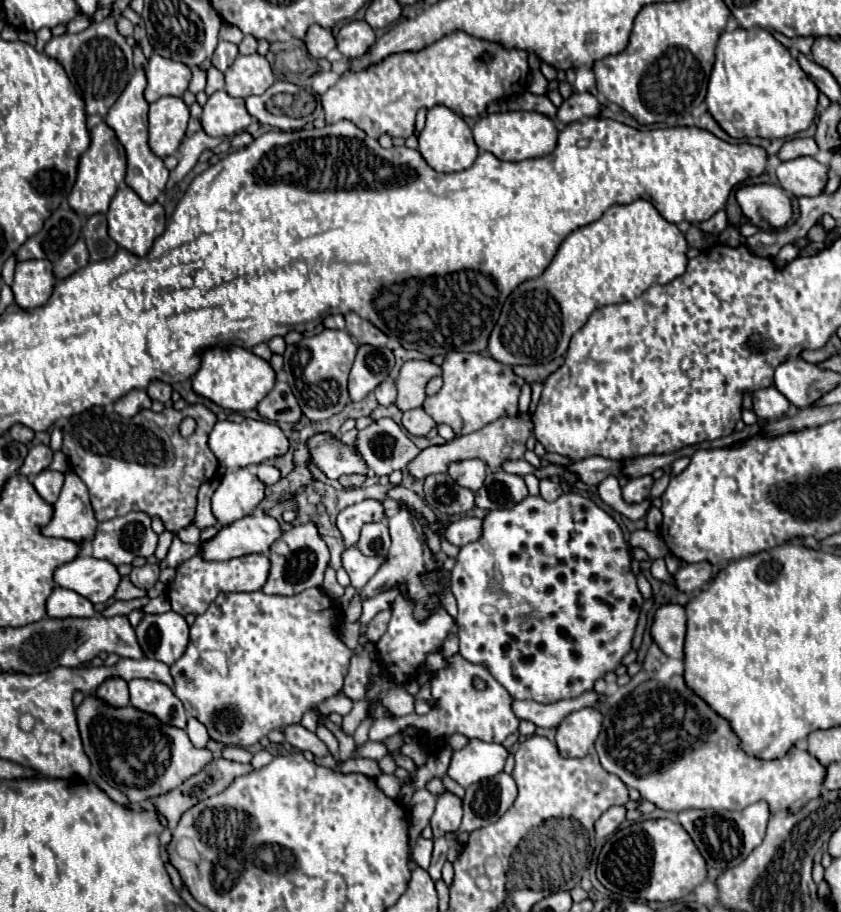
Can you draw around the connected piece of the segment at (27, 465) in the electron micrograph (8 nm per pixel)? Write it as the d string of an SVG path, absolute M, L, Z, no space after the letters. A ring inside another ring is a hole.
M36 444L30 448L26 460L24 460L24 466L20 468L20 474L24 476L36 476L40 474L42 470L46 470L54 460L54 450L50 446L44 446L44 444Z

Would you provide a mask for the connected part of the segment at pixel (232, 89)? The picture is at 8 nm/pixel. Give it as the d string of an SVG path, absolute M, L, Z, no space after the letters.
M250 54L234 60L234 64L224 72L226 76L226 92L234 98L248 98L256 94L264 94L274 82L274 72L268 60L260 54Z

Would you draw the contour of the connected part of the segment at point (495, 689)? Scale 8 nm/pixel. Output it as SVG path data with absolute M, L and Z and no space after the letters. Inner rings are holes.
M454 654L450 658L446 658L446 668L440 668L434 672L432 676L432 700L434 706L428 714L418 716L418 714L408 714L408 716L394 716L388 712L388 708L384 704L374 704L374 708L370 710L370 718L372 718L372 726L370 726L370 740L380 742L392 734L402 732L404 728L412 726L420 732L420 742L426 744L426 740L432 742L432 746L436 750L446 746L446 738L452 734L464 734L468 738L478 738L484 742L498 742L502 744L512 732L518 730L520 718L516 718L514 710L512 710L512 696L508 694L508 690L504 690L504 686L500 686L492 674L488 674L486 666L480 664L472 664L464 658L460 658L460 654ZM474 678L486 680L488 682L488 690L478 690L474 686Z

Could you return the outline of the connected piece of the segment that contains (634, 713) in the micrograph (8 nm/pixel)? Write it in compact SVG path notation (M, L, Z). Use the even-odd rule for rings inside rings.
M674 676L674 678L670 678L668 682L648 680L648 682L640 684L632 694L628 694L620 704L612 706L612 708L606 712L606 716L604 716L602 730L600 730L600 736L598 736L596 744L594 744L594 748L596 748L596 754L598 754L598 758L600 758L602 768L604 768L606 772L616 774L628 788L636 788L636 790L640 792L642 800L648 800L648 802L652 802L656 808L660 808L660 810L670 810L670 812L680 812L680 810L688 810L688 808L744 810L746 806L750 806L750 804L754 804L754 802L758 802L758 800L766 800L766 802L770 804L770 810L772 810L772 812L778 812L778 810L784 810L784 808L788 808L788 810L798 810L798 808L802 808L808 800L818 798L820 792L822 792L824 766L822 766L820 762L816 762L816 758L812 758L804 748L792 746L792 748L788 750L788 754L782 756L782 758L778 758L778 760L758 760L758 758L754 758L754 756L744 754L744 752L738 748L738 742L736 742L736 738L734 738L734 734L732 734L728 722L726 722L724 718L720 718L718 714L714 714L702 698L698 698L696 694L692 694L692 692L686 688L682 676Z

